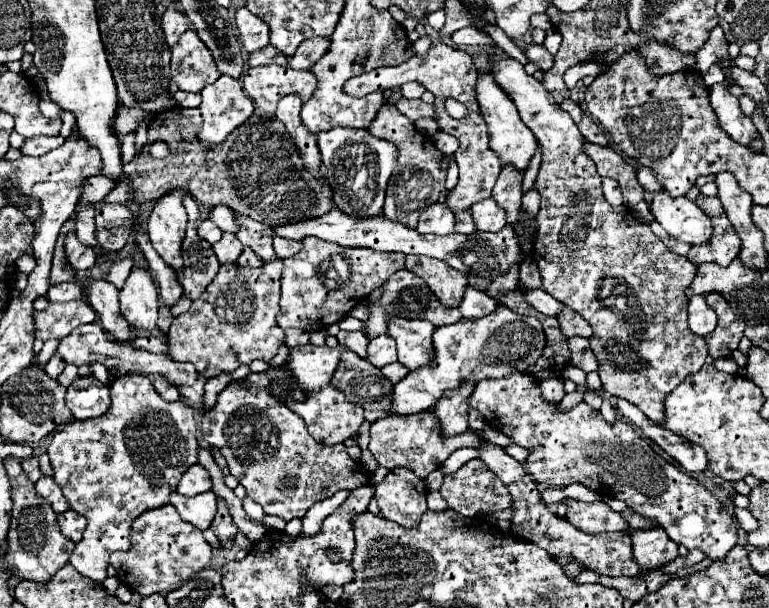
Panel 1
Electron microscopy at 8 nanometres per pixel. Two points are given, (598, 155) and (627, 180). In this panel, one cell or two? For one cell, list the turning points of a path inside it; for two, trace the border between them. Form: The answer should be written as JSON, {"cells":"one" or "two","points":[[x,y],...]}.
{"cells":"one","points":[[618,161]]}

